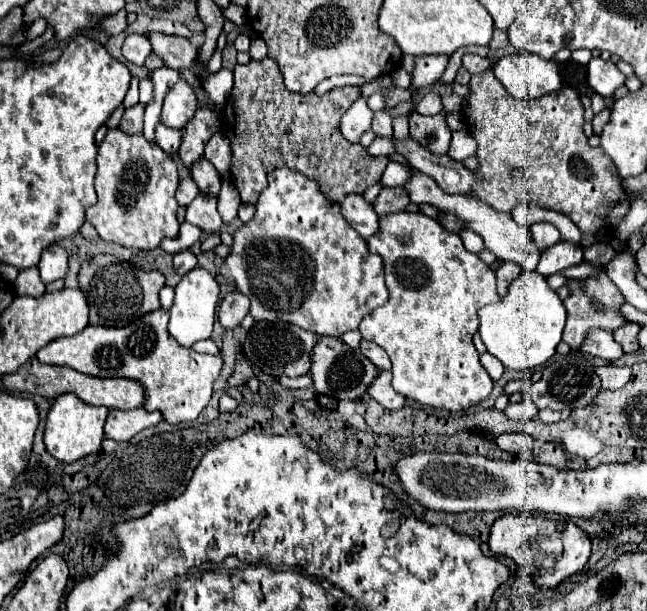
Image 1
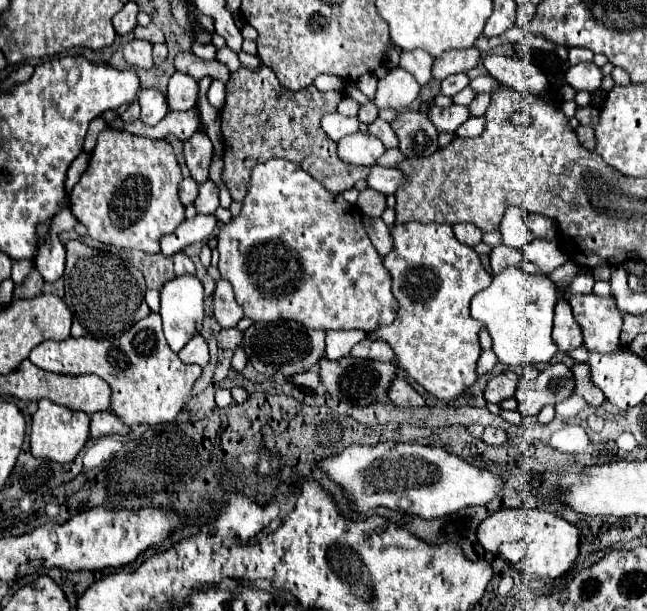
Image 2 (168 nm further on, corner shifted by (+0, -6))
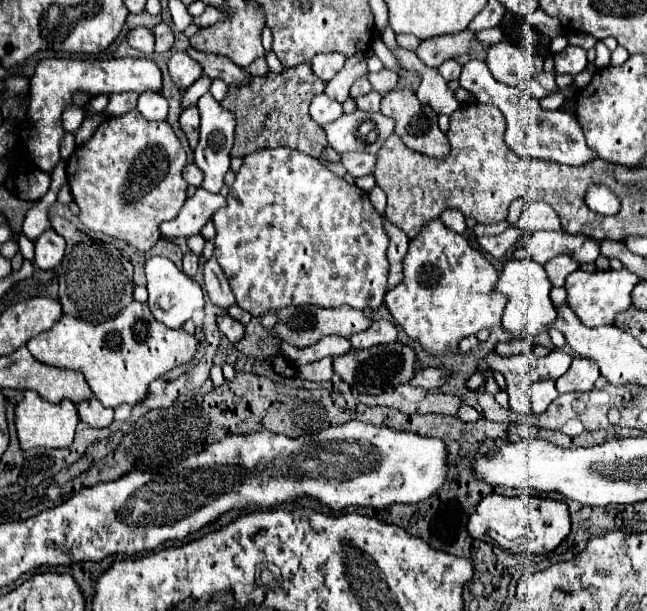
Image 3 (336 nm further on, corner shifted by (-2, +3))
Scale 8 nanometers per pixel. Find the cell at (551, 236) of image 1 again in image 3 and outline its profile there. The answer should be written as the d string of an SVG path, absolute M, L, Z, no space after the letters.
M517 199L517 201L511 203L511 207L509 207L509 217L507 217L509 225L515 225L515 223L517 223L517 219L521 217L521 213L523 213L525 207L527 207L527 201L525 201L525 199Z

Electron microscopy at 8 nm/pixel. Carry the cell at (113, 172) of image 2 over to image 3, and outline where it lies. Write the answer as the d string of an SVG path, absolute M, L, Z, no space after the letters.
M139 111L107 117L93 137L67 161L67 181L73 201L81 209L81 223L123 239L139 251L159 241L159 223L175 219L187 201L187 183L181 177L185 149L167 121L149 121Z

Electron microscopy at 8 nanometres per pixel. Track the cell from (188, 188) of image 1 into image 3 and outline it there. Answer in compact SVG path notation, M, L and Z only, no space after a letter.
M193 163L193 165L185 165L185 169L183 169L183 179L185 179L189 185L199 187L201 181L203 181L203 171L201 171L195 163Z

